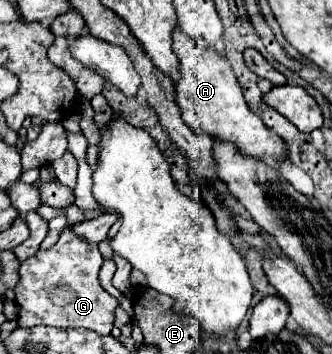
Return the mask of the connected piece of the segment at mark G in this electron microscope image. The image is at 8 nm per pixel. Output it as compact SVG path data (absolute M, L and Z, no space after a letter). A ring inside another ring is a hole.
M66 228L50 250L36 252L32 258L24 260L20 266L20 284L16 286L16 304L20 308L18 326L32 328L38 324L46 324L46 326L56 326L56 328L86 328L98 334L110 334L110 330L114 328L114 310L118 306L118 300L110 296L98 282L98 270L102 262L104 258L96 244L92 246L84 242L72 232L72 228ZM56 286L62 286L62 306L54 300L54 294L52 294Z

